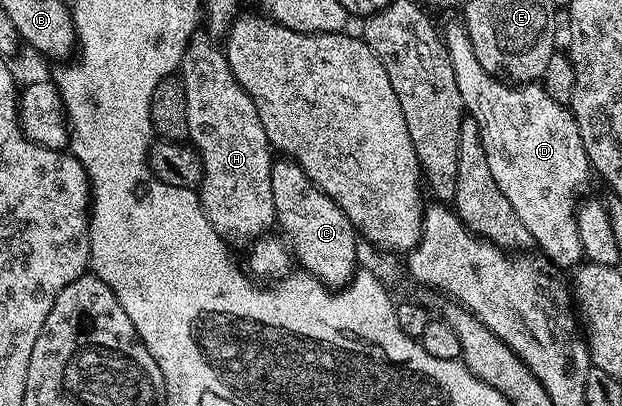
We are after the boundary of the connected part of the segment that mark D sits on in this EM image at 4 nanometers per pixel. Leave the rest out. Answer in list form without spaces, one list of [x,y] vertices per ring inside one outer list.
[[[462,23],[449,25],[447,32],[445,28],[445,43],[449,62],[453,62],[453,74],[457,74],[457,90],[461,90],[466,115],[473,117],[479,127],[485,158],[489,158],[489,171],[493,173],[493,182],[497,182],[501,194],[509,198],[509,206],[517,210],[517,218],[525,222],[525,230],[529,230],[534,247],[546,256],[556,269],[574,269],[584,259],[575,213],[584,195],[582,192],[587,184],[587,175],[592,175],[593,172],[585,154],[585,146],[581,142],[581,134],[577,130],[575,115],[568,105],[553,102],[542,83],[514,84],[504,82],[497,76],[490,76],[485,66],[477,62],[473,46],[467,37],[467,30]]]

